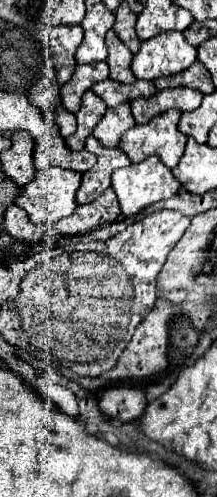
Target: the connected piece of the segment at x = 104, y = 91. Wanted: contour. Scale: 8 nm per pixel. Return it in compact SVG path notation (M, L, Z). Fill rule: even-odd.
M111 78L97 82L91 86L91 90L107 104L107 106L117 106L121 102L131 102L135 98L149 96L149 84L137 80L135 84L119 84L113 82Z

